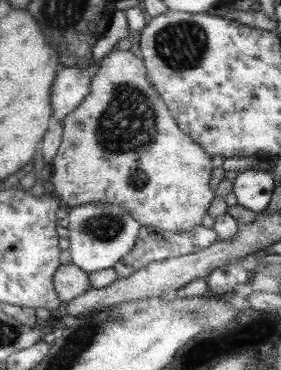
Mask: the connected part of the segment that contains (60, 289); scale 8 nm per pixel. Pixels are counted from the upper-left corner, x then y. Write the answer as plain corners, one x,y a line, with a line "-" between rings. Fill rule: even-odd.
73,262
60,266
55,274
54,286
62,301
68,304
92,290
90,275

